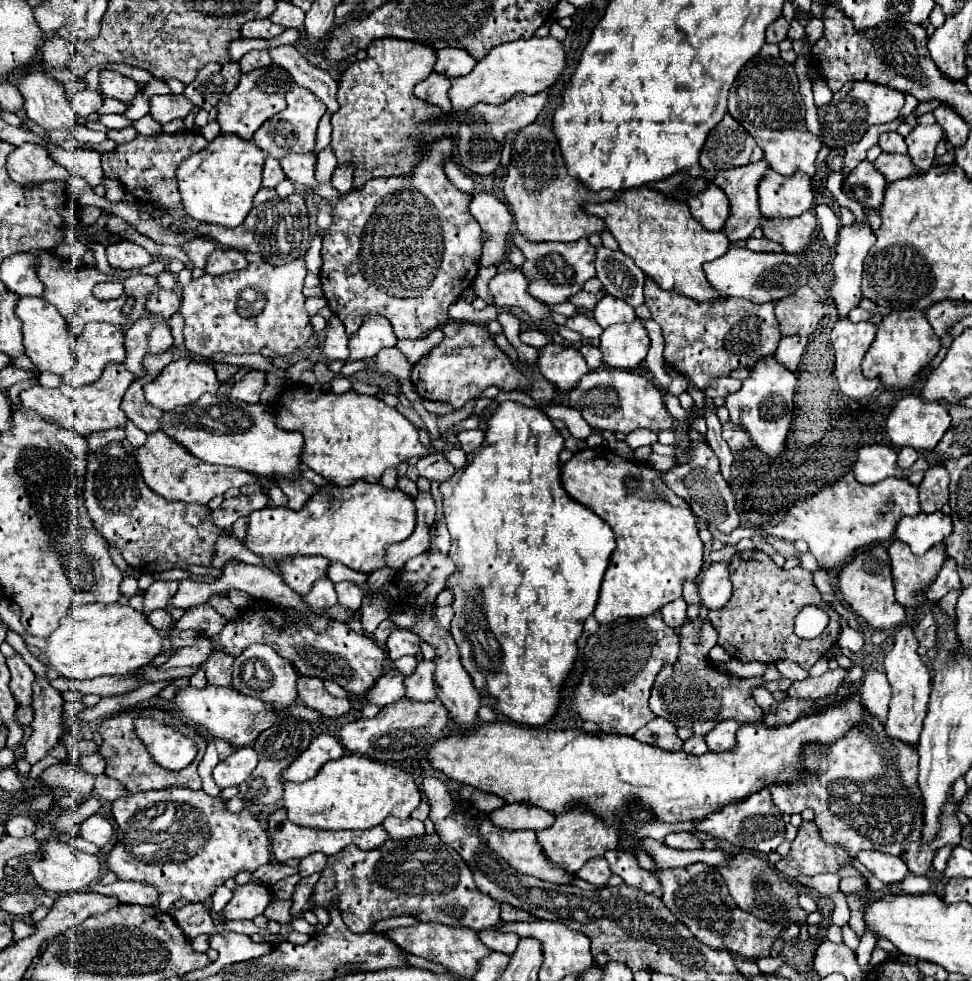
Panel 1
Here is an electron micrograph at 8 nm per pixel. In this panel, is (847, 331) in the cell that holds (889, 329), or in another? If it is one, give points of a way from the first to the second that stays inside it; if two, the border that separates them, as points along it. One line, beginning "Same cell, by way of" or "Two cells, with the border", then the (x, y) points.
Two cells, with the border (877, 327), (876, 338), (872, 345), (870, 345), (869, 351), (864, 355), (861, 370), (867, 378), (879, 379), (882, 389)

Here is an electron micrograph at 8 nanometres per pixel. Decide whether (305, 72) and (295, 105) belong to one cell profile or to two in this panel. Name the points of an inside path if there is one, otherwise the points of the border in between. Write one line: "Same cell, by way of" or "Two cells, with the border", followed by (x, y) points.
Two cells, with the border (293, 82), (312, 91), (326, 105), (327, 112)

